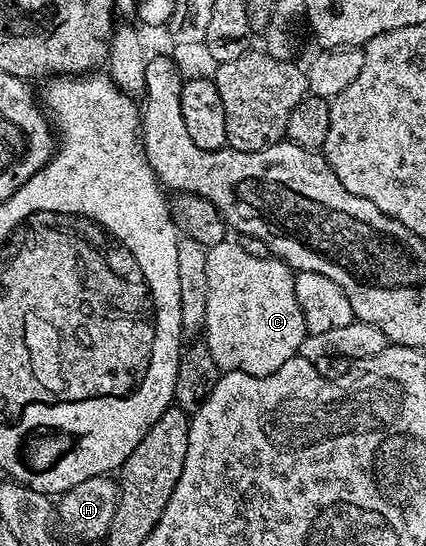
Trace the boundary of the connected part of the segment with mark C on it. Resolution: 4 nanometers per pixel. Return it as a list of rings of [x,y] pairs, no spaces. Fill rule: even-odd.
[[[237,242],[216,244],[214,248],[206,251],[205,257],[207,258],[207,318],[205,319],[203,342],[211,350],[211,358],[215,358],[218,369],[225,372],[242,372],[252,376],[270,376],[272,372],[279,370],[279,366],[283,366],[283,362],[287,362],[292,356],[300,353],[301,343],[307,335],[303,312],[300,310],[299,302],[295,298],[294,269],[276,258],[254,258],[254,256],[241,249]]]

